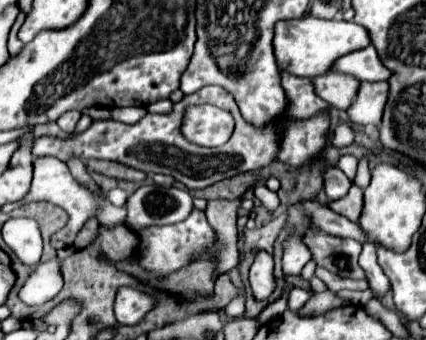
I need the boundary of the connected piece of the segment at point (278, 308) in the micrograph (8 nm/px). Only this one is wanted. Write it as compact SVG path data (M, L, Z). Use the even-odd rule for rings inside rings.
M284 294L280 300L268 304L268 308L266 308L258 318L260 318L264 324L268 324L268 322L272 322L274 318L278 318L284 310L286 310L286 294Z

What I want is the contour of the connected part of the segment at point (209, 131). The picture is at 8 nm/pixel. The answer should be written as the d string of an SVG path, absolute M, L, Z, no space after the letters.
M192 106L186 110L182 124L182 132L190 132L192 126L192 138L194 144L200 146L222 146L230 140L234 130L234 118L230 112L220 110L216 106Z

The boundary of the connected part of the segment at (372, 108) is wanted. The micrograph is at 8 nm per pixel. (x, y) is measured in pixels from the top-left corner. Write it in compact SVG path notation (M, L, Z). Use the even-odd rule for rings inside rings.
M362 82L360 92L348 110L352 124L374 124L378 126L382 122L384 106L388 102L390 84L388 82Z

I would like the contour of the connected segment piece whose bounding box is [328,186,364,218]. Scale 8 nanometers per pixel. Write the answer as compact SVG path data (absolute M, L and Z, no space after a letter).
M352 186L348 196L336 200L336 202L328 202L330 208L346 218L358 218L362 214L362 206L364 206L364 200L362 200L362 188L358 186Z

